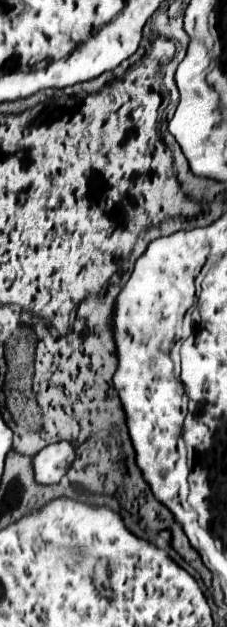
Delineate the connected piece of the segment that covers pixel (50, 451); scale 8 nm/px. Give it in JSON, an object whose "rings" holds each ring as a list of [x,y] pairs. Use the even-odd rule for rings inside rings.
{"rings":[[[59,441],[47,445],[33,457],[35,481],[43,485],[59,483],[67,475],[73,459],[75,459],[75,449],[71,443]]]}

